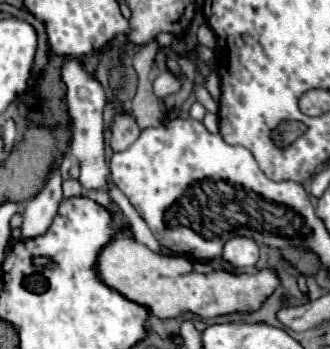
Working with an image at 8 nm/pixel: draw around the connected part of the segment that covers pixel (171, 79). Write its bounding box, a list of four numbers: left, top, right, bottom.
[153,71,183,99]

